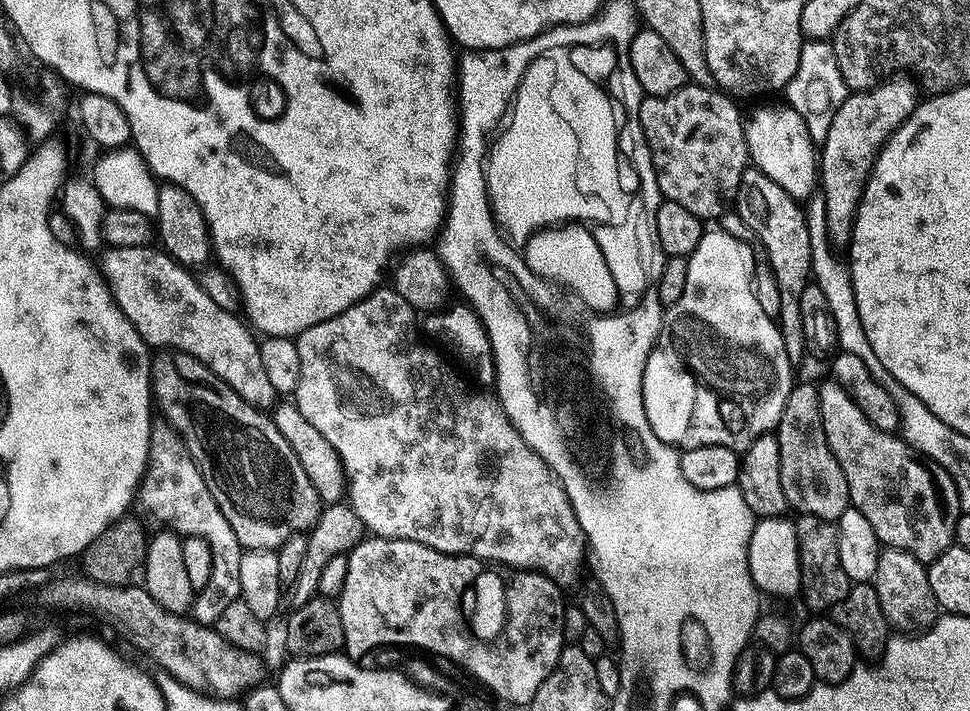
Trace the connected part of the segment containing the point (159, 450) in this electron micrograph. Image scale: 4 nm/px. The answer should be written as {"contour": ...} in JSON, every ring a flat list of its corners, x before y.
{"contour":[[157,423,152,429,148,443,148,465,140,486,134,497,135,507,140,507,161,529,171,530,181,537,201,536,210,546,212,555,212,577,206,582,204,591,195,593,190,609,197,624,215,625,218,618,226,611,230,602,240,599,240,579,238,570,242,567,241,548,226,514,218,510,214,494,210,494,204,474,200,472,197,461,188,453,187,447,175,428,167,423]]}

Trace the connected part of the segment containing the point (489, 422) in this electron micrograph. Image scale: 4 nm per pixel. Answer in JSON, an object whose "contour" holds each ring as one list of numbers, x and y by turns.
{"contour":[[381,286,357,304,351,304,342,314,326,322,318,322,318,326,310,326,310,330,303,332,296,340,298,358,302,358,302,374,298,378,294,393,296,409,300,411,302,418,306,418,306,422,310,422,310,426,316,427,322,433,322,438,326,438,326,442,330,442,334,450,338,450,348,475,347,499,362,518,369,533,385,540,418,542,451,556,475,556,485,562,493,560,496,564,505,564,508,570,543,572,554,583,559,584,561,589,569,590,568,588,579,582,580,575,584,572,584,555,589,555,590,547,562,482,552,471,552,467,525,442,519,429,508,417,508,411,500,404,499,396,491,391,488,393,480,388,471,388,440,357,439,350,431,348,420,337,416,317,418,312,392,286]]}

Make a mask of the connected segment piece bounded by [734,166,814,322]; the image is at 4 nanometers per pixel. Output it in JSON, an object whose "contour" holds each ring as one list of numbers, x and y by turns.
{"contour":[[755,166,744,169,740,188,736,191,734,211,740,215,742,222,746,222,746,226,750,226,750,230,754,230,762,246,766,246,766,254,778,282,778,294,782,294,781,321,799,321,802,290,806,290,812,276,812,236,808,233,808,224,800,208,803,207,793,196,786,194,778,182,766,178,766,174,759,172]]}

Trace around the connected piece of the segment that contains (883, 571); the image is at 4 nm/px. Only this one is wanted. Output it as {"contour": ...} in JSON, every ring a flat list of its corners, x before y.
{"contour":[[884,548,878,558,878,570,874,581,878,602,882,602,882,614,886,614,889,625,900,634,920,634,932,627,941,615,942,609,936,603,934,590,930,590,930,578,925,564,918,558,897,548]]}

